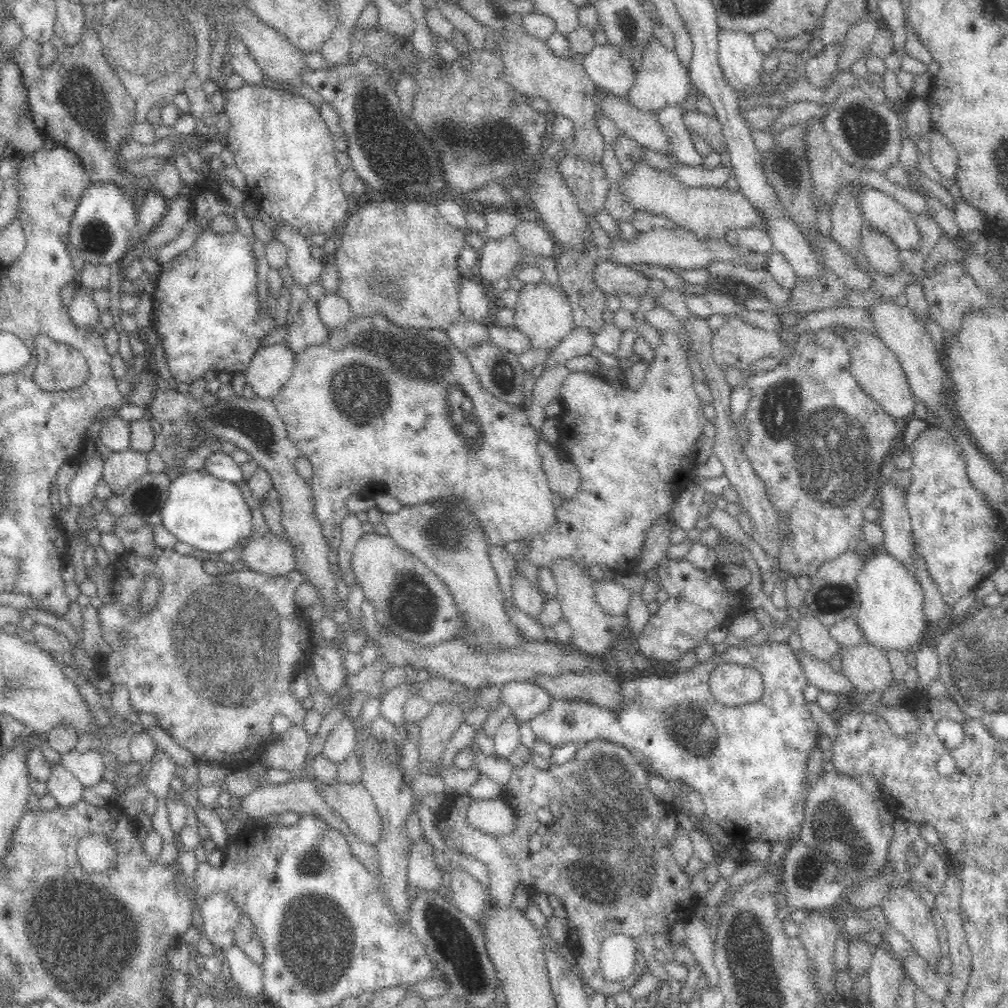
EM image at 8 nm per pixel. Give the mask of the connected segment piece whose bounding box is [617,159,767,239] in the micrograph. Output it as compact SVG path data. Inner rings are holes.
M644 159L636 161L629 171L624 171L617 179L617 185L619 196L634 212L667 218L676 226L694 231L700 238L724 238L724 234L732 229L767 231L767 218L742 191L729 191L726 186L688 186L680 182L672 170L652 167Z

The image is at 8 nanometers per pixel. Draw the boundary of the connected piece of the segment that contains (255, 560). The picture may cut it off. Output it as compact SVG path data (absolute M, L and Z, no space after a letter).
M270 532L262 539L248 540L242 560L249 571L269 577L288 576L296 570L296 555L290 543Z

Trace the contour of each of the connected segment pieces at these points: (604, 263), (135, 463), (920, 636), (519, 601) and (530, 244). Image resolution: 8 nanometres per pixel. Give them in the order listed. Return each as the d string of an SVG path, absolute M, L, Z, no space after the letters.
M599 260L596 263L596 266L592 269L592 278L593 283L604 294L613 294L618 297L629 294L638 298L640 295L651 292L649 290L651 284L635 268L620 266L607 260Z
M127 449L112 453L104 461L102 479L110 485L114 495L120 495L134 481L148 473L149 460L146 453Z
M874 550L856 578L860 608L855 614L862 627L864 640L881 649L896 649L906 653L930 636L925 622L924 593L912 569L904 561L884 550Z
M516 570L512 573L514 604L520 612L529 616L534 622L540 620L544 610L545 598L537 586L524 579Z
M518 218L516 228L513 230L514 237L528 253L536 255L555 255L558 243L554 240L547 227L536 220L524 220Z

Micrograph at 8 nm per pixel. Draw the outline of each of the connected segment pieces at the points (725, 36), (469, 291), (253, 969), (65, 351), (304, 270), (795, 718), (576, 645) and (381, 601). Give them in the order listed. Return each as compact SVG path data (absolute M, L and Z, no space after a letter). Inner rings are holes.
M719 27L717 43L720 69L736 93L754 86L759 93L766 93L759 83L764 55L757 49L753 34L744 29Z
M476 277L463 278L458 294L460 312L470 320L486 323L486 318L490 316L490 300L493 296L484 290Z
M233 946L227 953L228 970L235 986L253 1000L263 999L263 972L261 965L252 962L240 948Z
M38 336L34 342L37 357L34 382L38 387L58 392L85 381L89 368L75 348L50 342L45 336Z
M277 221L269 228L272 241L279 242L286 251L286 262L296 283L303 285L318 281L323 269L323 258L312 254L316 240L302 234L292 223Z
M762 639L762 641L757 644L742 641L742 644L729 645L723 653L715 652L707 661L699 662L696 666L693 666L692 670L680 670L680 672L676 672L676 674L672 674L672 676L668 676L668 678L652 676L652 674L646 672L644 668L641 668L636 678L620 683L619 689L617 690L620 695L619 705L615 709L602 706L600 703L588 699L552 699L548 708L544 710L543 713L538 714L536 718L533 718L528 724L531 726L535 738L548 743L548 746L557 747L564 746L564 744L578 744L581 746L592 741L608 741L612 744L627 748L643 767L652 774L661 776L671 785L678 783L683 789L692 787L698 789L698 791L702 793L702 797L704 797L705 814L724 830L727 843L750 844L754 841L775 842L778 838L784 838L786 836L788 836L786 838L795 840L798 838L798 832L800 832L800 825L803 821L803 812L805 810L801 800L802 798L806 798L803 796L802 790L804 778L809 776L808 773L806 773L808 756L810 756L810 752L818 746L821 734L818 731L816 723L814 723L812 717L810 717L808 704L801 693L802 688L807 686L807 684L806 677L804 677L804 673L802 673L802 668L798 664L795 653L788 643L776 642L772 639ZM722 663L760 668L760 672L763 675L763 693L760 698L740 707L726 706L714 699L709 689L709 678L715 668Z
M553 558L548 564L556 587L556 596L561 606L561 614L566 617L572 629L571 647L588 656L609 654L616 638L627 634L625 615L608 616L596 597L596 581L592 581L587 569L581 567L573 558Z
M375 532L362 536L354 546L351 564L355 580L376 610L376 622L396 635L430 646L448 640L466 640L479 631L468 625L466 615L458 609L454 595L444 582L416 557L396 547L390 537Z

